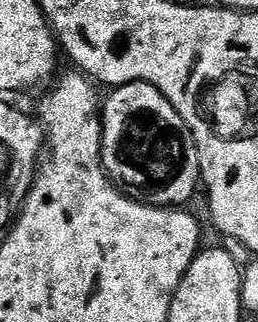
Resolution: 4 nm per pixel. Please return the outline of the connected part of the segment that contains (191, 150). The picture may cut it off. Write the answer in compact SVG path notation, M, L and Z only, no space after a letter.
M140 80L130 84L119 84L103 104L103 121L101 134L101 165L113 179L113 183L127 196L150 204L156 208L181 208L202 183L201 159L197 143L193 137L193 129L183 122L179 110L167 102L167 98L155 86Z

